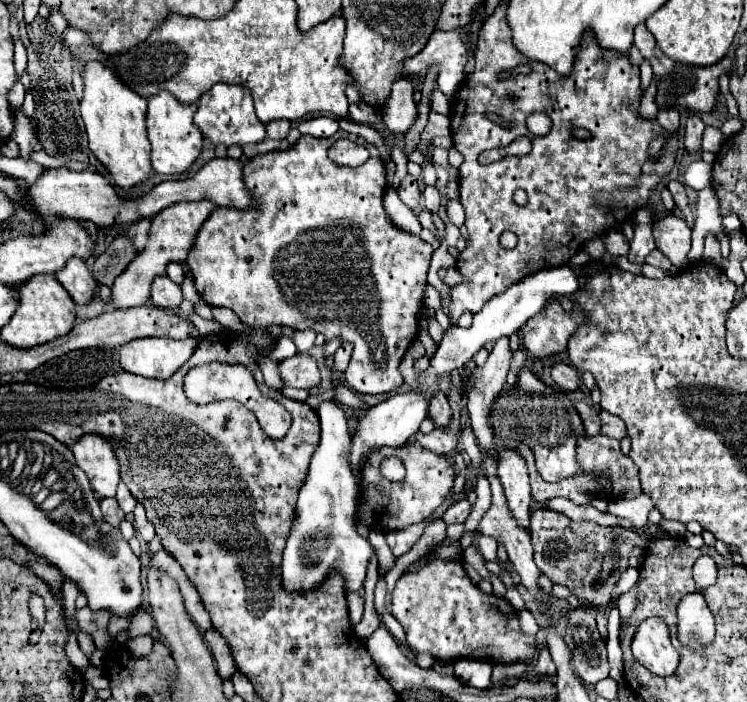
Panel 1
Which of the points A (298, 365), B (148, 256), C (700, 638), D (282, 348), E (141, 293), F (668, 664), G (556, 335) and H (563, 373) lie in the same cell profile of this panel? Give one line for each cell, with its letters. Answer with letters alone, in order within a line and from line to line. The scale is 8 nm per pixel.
A
B E
C
D
F
G
H

